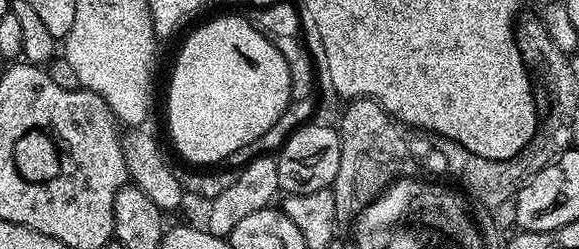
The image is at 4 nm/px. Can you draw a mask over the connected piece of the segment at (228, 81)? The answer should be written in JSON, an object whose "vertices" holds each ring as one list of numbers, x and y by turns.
{"vertices":[[219,16,203,24,183,44,175,69,171,72,171,85,167,88,167,128,175,148,191,166,215,166,226,162,233,150,249,146,291,105,293,93,289,66,281,58,281,50,265,34,261,34,244,16]]}

